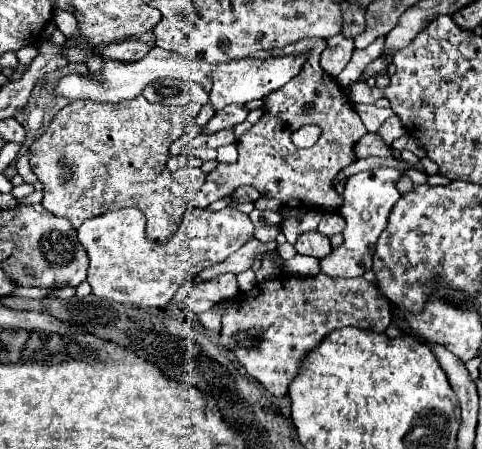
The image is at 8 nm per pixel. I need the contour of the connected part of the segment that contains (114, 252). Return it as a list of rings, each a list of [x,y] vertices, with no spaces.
[[[227,206],[217,212],[189,208],[173,238],[165,244],[155,244],[145,236],[145,214],[137,208],[121,208],[89,218],[77,232],[79,242],[89,256],[87,282],[95,296],[141,308],[163,308],[191,272],[199,274],[229,258],[251,240],[253,228],[249,216],[237,208]]]

